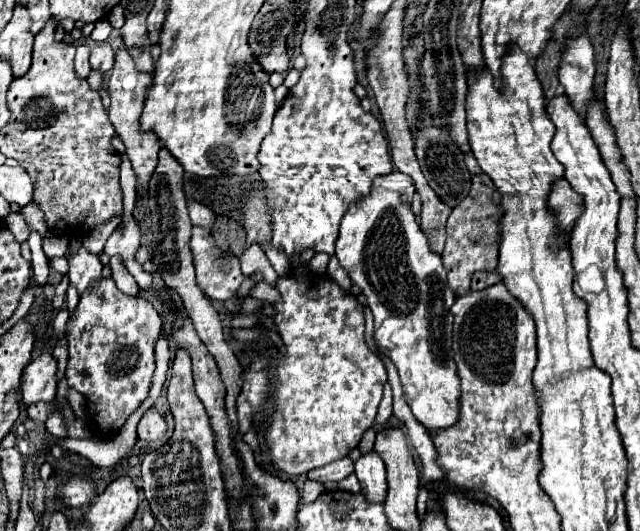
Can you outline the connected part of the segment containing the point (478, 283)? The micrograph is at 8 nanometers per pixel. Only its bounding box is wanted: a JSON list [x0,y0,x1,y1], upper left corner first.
[471,273,501,291]

